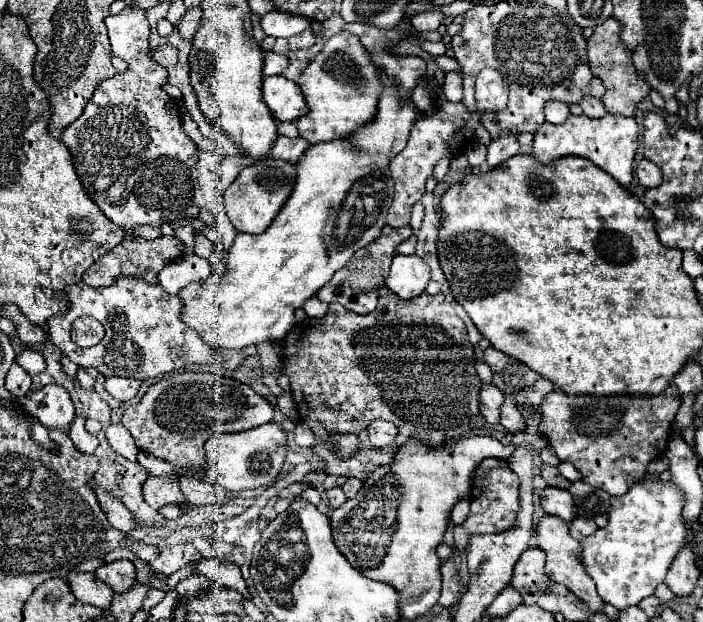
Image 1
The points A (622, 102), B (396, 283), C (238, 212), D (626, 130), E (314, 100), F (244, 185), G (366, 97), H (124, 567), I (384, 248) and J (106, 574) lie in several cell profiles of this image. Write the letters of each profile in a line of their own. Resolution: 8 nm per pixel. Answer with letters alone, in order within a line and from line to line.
A
B
C F
D
E G
H J
I

